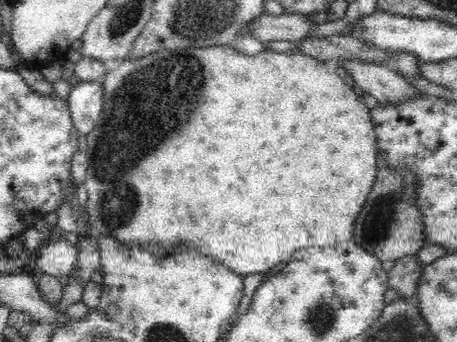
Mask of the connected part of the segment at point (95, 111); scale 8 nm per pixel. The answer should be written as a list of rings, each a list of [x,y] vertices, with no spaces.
[[[103,78],[92,82],[73,82],[67,110],[77,133],[89,135],[95,129],[104,106],[103,84]]]

